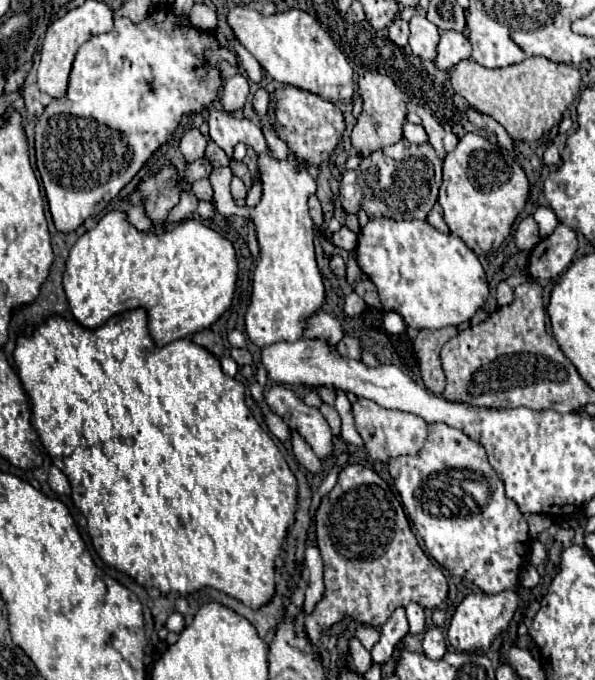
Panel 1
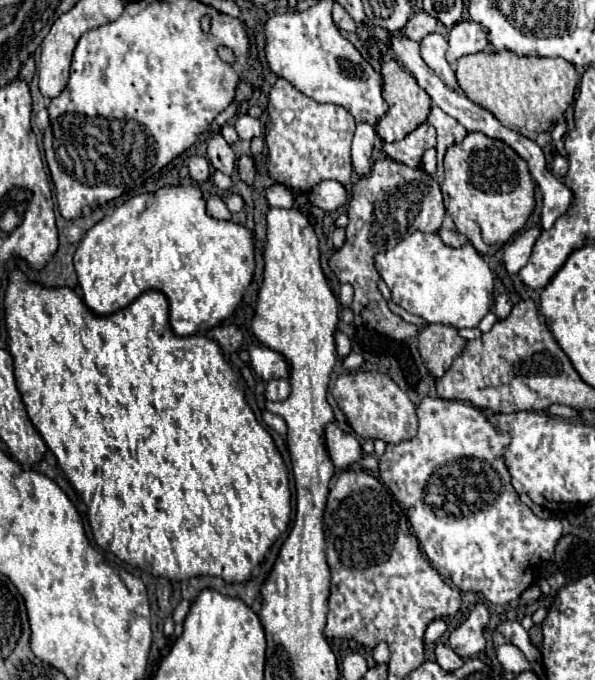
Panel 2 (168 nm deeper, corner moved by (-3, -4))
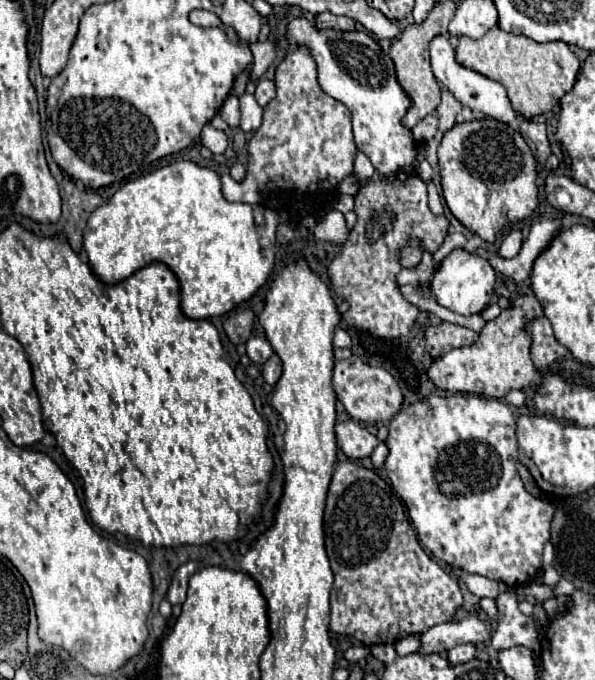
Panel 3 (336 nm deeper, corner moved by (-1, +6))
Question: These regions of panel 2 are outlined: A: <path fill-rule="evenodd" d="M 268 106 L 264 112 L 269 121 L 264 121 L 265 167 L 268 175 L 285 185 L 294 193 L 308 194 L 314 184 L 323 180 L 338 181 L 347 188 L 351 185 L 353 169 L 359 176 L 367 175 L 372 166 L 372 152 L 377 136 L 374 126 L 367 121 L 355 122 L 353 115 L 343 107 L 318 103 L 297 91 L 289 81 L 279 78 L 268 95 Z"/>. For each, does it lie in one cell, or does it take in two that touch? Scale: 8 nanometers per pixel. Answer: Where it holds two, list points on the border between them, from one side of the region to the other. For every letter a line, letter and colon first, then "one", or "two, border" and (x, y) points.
A: two, border (357, 123), (351, 139), (350, 150), (351, 165), (354, 168)

